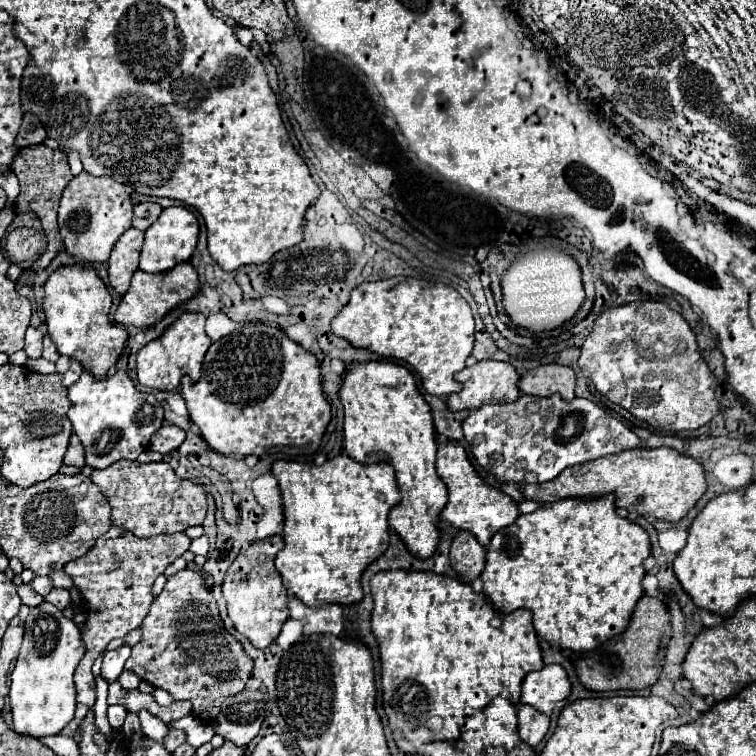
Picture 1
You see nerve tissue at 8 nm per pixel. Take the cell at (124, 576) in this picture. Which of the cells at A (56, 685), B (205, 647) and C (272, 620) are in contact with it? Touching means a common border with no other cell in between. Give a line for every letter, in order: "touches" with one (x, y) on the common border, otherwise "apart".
A: touches (77, 664)
B: touches (147, 612)
C: apart

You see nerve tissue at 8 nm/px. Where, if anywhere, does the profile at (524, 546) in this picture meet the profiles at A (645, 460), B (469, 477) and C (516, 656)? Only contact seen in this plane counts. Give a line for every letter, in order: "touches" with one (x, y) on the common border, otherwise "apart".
A: touches (584, 497)
B: touches (500, 529)
C: touches (512, 610)

